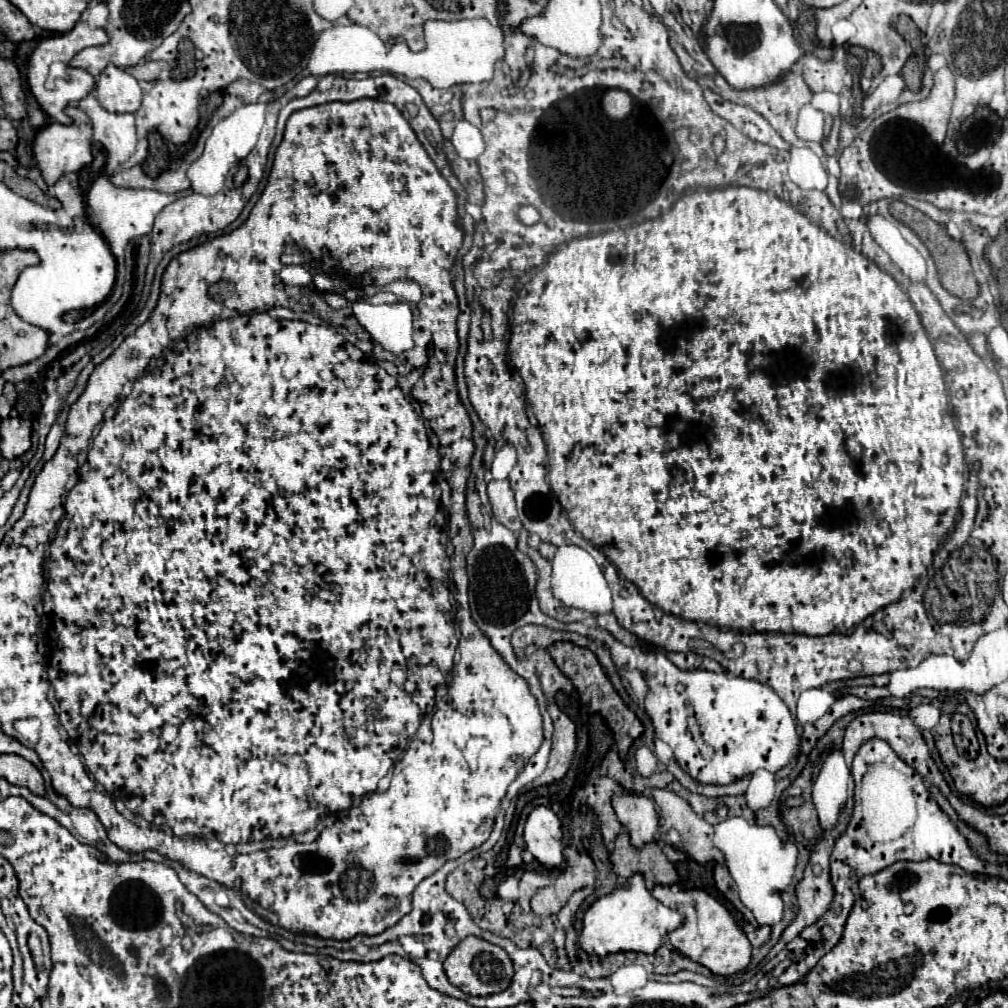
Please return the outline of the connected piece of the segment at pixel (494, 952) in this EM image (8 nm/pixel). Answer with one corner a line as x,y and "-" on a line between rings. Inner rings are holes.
466,937
462,939
446,957
444,961
444,971
450,979
452,985
456,985
460,991
468,993
468,995
492,995
492,993
500,993
510,985
510,979
514,975
512,971
512,961
508,957
508,953
498,947
492,945
480,937
-
482,965
484,965
484,977
482,977

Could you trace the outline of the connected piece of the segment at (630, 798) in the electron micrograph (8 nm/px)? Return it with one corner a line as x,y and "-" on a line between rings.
622,793
612,799
614,813
618,821
628,829
630,843
642,847
656,839
658,833
658,813
652,799
634,793

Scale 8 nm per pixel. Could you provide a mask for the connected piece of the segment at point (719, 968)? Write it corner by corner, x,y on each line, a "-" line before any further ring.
678,891
674,893
674,909
684,915
684,923
668,933
668,939
676,951
690,957
692,961
708,967
714,975
732,975
748,967
752,957
752,947
746,935
738,929
724,905
720,905
706,891

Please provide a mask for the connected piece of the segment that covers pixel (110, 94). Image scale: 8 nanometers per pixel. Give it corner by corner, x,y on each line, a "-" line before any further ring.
110,65
96,79
96,97
110,113
136,113
142,101
142,89
124,69

